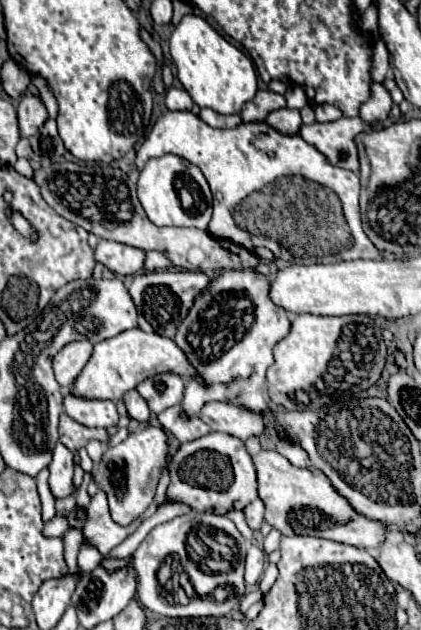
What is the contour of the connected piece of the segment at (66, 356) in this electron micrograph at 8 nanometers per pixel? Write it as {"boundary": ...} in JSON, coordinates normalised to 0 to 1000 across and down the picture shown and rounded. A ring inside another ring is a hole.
{"boundary":[[[169,541],[159,544],[126,570],[131,570],[131,598],[145,614],[169,614],[178,598],[192,592],[202,576],[211,573],[221,557],[221,548],[197,541]]]}

